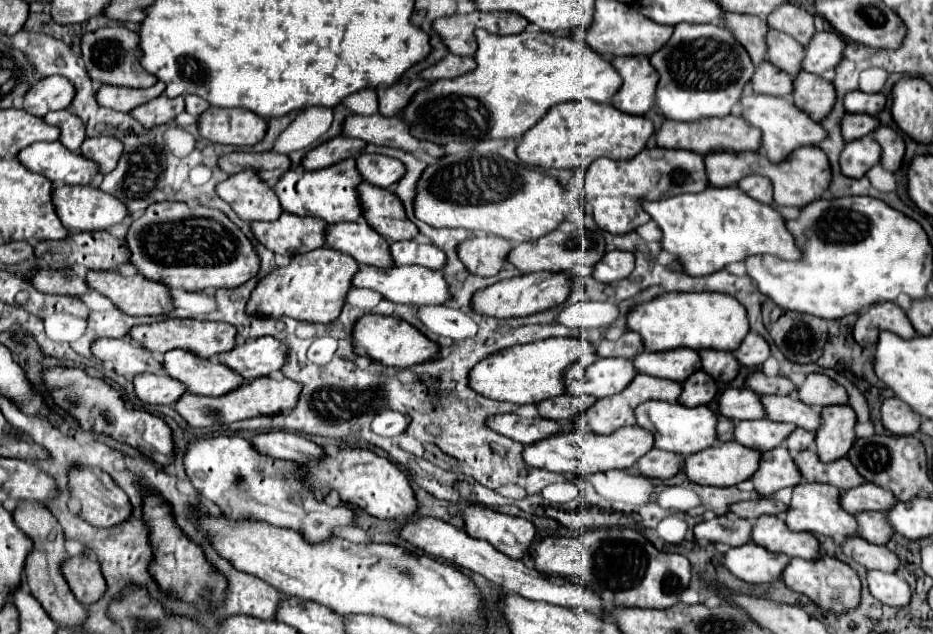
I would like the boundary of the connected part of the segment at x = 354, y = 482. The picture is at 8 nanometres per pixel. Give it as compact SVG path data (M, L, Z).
M343 449L337 457L323 457L319 463L307 465L309 485L317 495L327 495L331 489L337 489L341 499L365 509L369 515L379 519L407 521L419 509L419 501L409 485L407 475L393 465L389 459L379 457L365 449Z

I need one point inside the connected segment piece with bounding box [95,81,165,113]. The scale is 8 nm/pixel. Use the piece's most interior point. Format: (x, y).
(120, 98)

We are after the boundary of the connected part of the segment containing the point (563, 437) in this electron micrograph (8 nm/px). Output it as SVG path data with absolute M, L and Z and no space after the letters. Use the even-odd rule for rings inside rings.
M637 425L621 427L611 435L597 435L593 431L561 431L557 435L549 435L537 443L527 445L523 449L523 461L529 467L547 469L555 473L575 473L585 477L607 469L627 469L651 447L653 447L653 435L649 435L649 431Z

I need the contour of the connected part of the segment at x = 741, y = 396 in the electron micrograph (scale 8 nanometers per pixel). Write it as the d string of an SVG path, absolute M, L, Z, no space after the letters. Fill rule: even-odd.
M725 389L719 395L719 413L731 421L765 417L759 395L749 389Z

